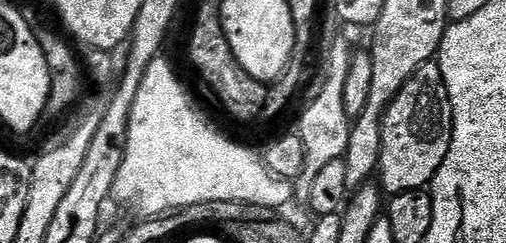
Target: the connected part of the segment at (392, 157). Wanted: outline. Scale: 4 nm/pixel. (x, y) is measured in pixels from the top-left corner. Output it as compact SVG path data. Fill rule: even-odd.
M435 62L419 66L419 70L415 70L415 74L407 78L407 82L399 90L397 97L389 103L389 109L385 111L385 117L381 123L381 157L377 163L376 173L380 187L390 197L403 194L405 191L428 189L446 157L452 133L453 111L447 94L447 86L443 82L443 74Z

